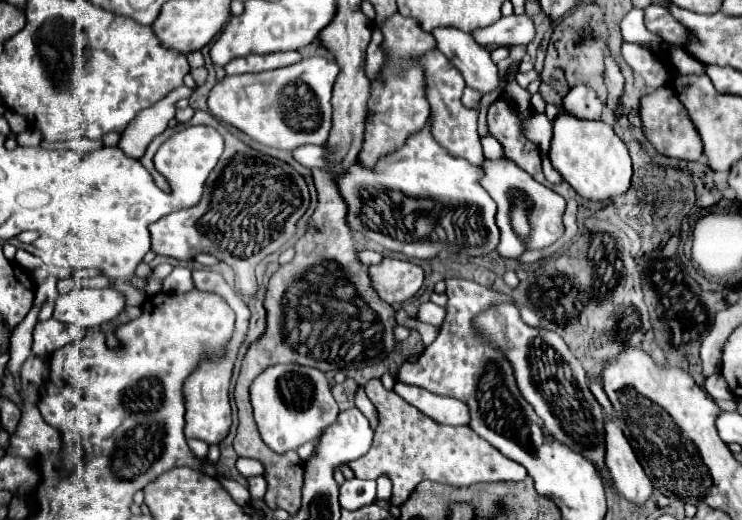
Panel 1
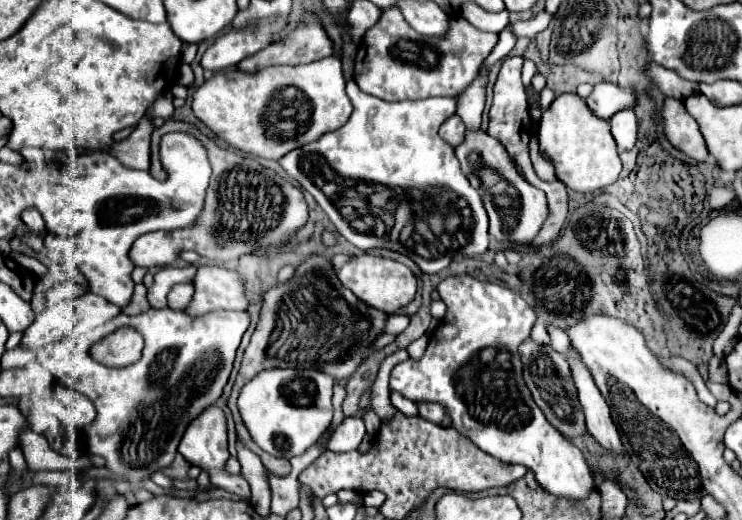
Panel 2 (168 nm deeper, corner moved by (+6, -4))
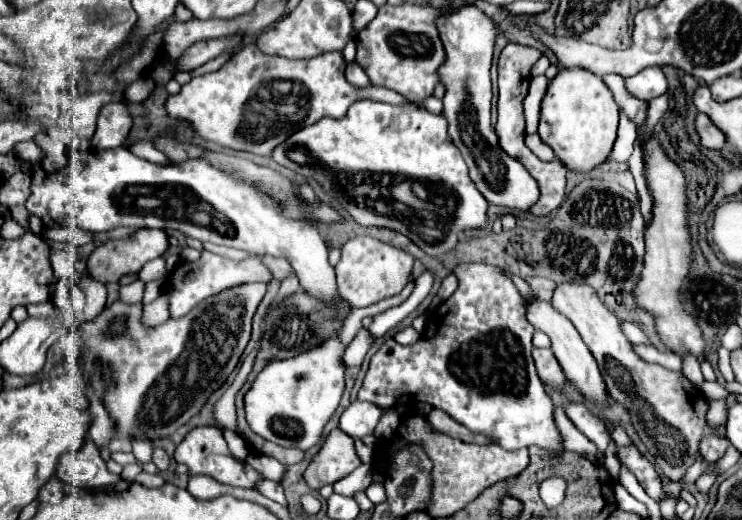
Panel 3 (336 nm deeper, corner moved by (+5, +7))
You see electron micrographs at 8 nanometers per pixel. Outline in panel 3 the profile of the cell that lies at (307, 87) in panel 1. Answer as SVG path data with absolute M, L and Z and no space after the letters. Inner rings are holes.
M246 44L230 56L216 72L192 78L176 96L170 96L166 110L174 118L192 122L192 128L206 140L234 150L246 150L270 156L288 136L316 124L320 118L340 118L352 102L372 98L390 104L404 104L404 96L388 88L358 88L344 78L342 52L324 52L308 60L290 60L282 56L264 56L256 44ZM268 116L278 116L278 128L272 128Z

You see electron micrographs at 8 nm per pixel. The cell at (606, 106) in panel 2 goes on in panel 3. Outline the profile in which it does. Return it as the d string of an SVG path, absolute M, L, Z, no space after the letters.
M644 68L642 72L638 72L630 78L624 78L624 88L632 96L648 102L648 100L664 94L668 84L666 84L666 78L660 68Z

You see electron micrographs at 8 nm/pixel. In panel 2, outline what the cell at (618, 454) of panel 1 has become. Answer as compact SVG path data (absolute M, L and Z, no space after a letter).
M569 353L569 355L565 355L565 359L567 359L567 363L571 367L571 375L575 379L577 397L579 397L579 403L581 403L583 413L585 413L587 431L605 449L609 449L609 451L621 451L623 445L619 441L617 427L615 427L615 423L611 419L609 405L605 403L601 391L597 389L591 371L585 367L585 363L579 357L579 353Z

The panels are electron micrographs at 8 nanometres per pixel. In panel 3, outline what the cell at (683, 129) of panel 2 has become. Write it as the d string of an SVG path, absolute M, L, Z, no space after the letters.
M698 112L696 114L696 118L694 118L694 126L696 126L696 132L698 132L698 136L700 136L700 144L704 146L704 148L708 148L708 150L718 150L718 148L722 148L724 146L724 134L712 124L712 120L706 116L706 114L702 114L702 112Z

